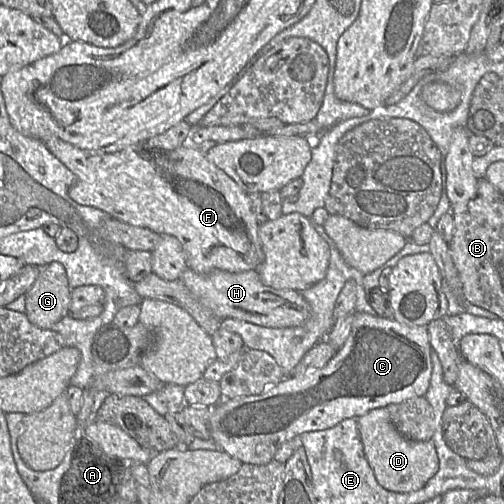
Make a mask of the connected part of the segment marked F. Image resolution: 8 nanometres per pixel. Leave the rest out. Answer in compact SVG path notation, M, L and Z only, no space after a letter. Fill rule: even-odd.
M190 134L181 146L173 150L149 147L147 140L114 153L81 149L57 137L50 137L43 142L77 177L77 181L69 189L72 200L100 209L124 223L148 228L159 235L176 237L186 254L187 267L194 272L207 274L218 269L239 273L258 270L263 263L264 253L258 236L259 224L251 207L249 194L207 159L206 152L192 142Z

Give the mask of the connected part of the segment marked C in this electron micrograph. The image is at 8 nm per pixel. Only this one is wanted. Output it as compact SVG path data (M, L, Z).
M354 311L351 332L343 346L321 368L287 376L258 395L222 399L211 407L210 436L220 450L243 464L264 465L273 460L280 445L310 431L334 427L347 418L359 418L368 411L424 396L432 374L431 345L426 326L408 326L393 318Z

